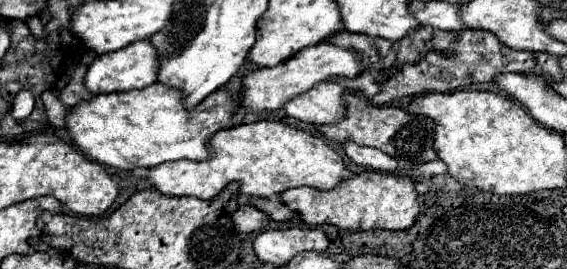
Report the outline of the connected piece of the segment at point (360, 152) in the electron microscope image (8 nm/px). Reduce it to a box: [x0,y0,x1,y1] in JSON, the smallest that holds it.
[345,141,397,173]

